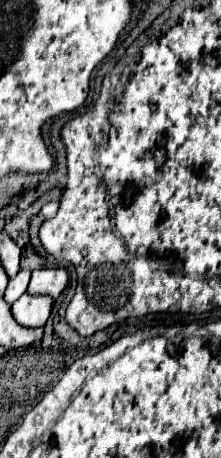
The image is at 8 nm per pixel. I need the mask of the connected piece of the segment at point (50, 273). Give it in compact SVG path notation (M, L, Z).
M40 268L32 270L28 294L50 294L58 298L68 284L68 272L64 268Z

